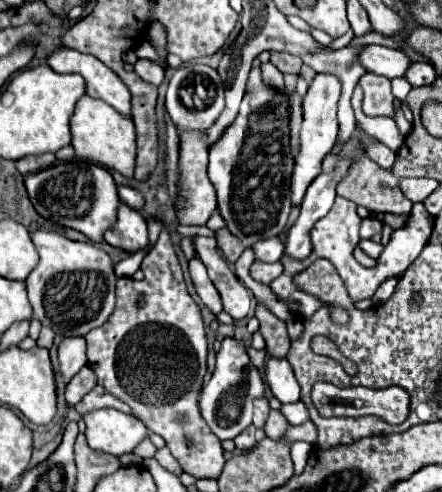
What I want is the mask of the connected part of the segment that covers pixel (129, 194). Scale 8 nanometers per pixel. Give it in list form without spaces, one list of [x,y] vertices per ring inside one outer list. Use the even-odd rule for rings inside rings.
[[[119,186],[117,190],[119,190],[119,198],[121,198],[123,204],[127,204],[127,206],[131,206],[135,210],[141,210],[143,208],[145,200],[143,200],[143,194],[139,190],[129,188],[129,186]]]

